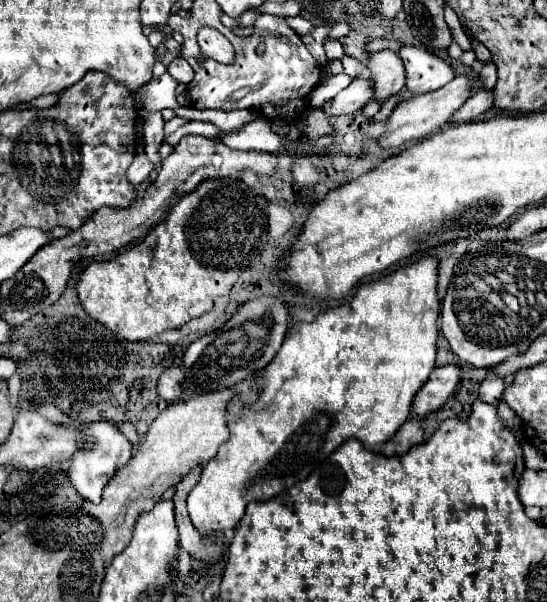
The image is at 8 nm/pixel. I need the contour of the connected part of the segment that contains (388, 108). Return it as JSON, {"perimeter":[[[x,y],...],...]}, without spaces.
{"perimeter":[[[394,96],[394,98],[388,98],[382,106],[380,106],[380,110],[378,110],[378,114],[372,118],[372,122],[384,122],[388,116],[390,116],[390,112],[394,110],[394,106],[400,102],[400,98],[398,96]]]}

